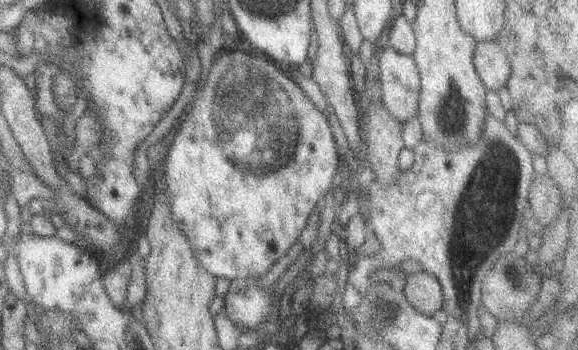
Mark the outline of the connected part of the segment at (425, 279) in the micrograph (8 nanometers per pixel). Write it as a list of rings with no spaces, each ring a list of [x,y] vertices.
[[[417,271],[404,277],[402,296],[420,314],[439,317],[441,288],[438,281],[429,274]]]

